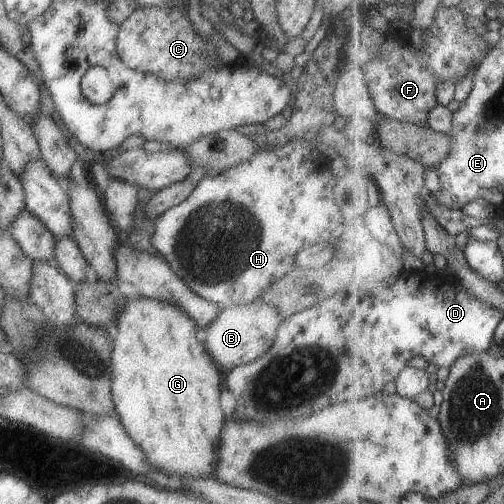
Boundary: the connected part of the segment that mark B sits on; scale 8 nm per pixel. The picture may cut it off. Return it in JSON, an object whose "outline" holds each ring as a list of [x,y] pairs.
{"outline":[[[260,300],[245,305],[223,307],[221,313],[202,329],[201,339],[207,351],[220,368],[232,370],[266,354],[275,342],[278,327],[284,320],[272,303]]]}

